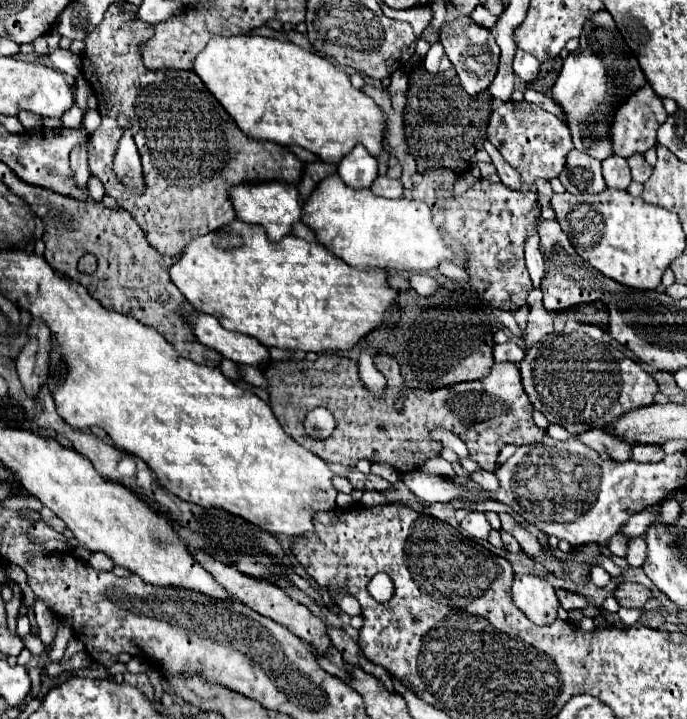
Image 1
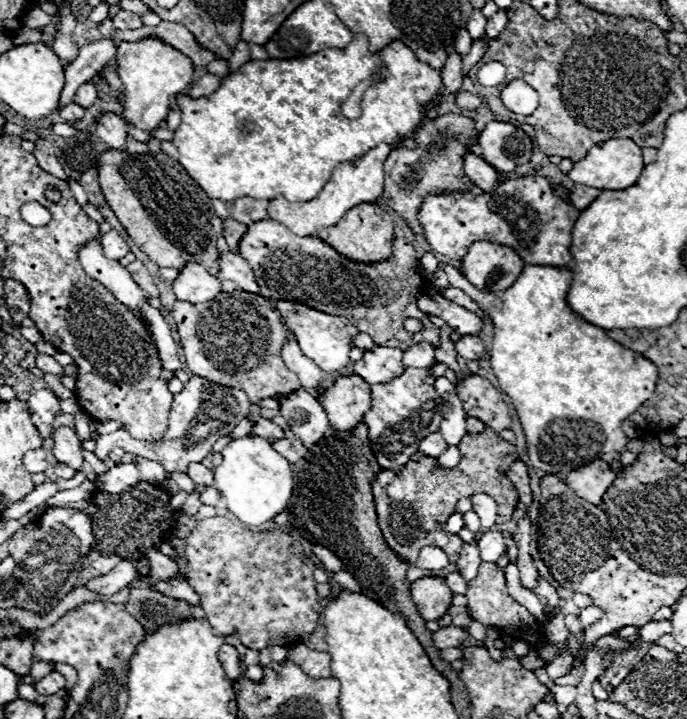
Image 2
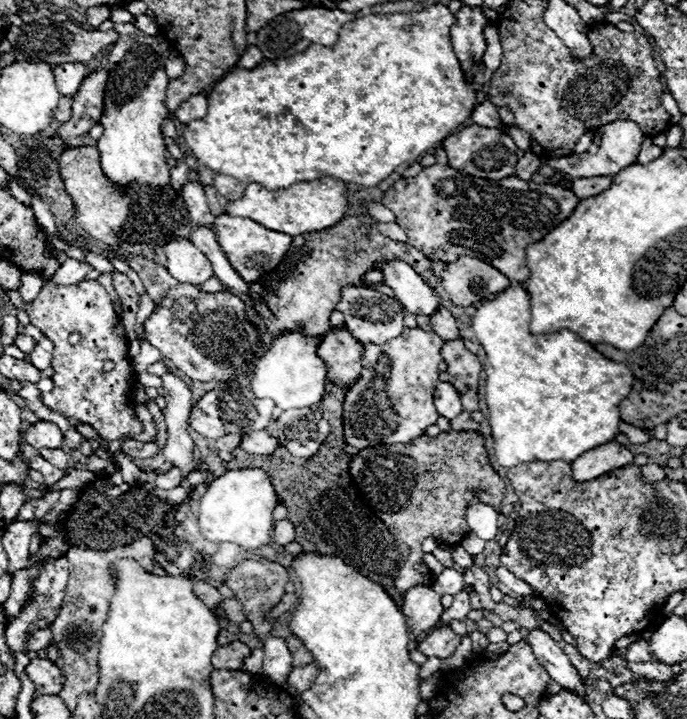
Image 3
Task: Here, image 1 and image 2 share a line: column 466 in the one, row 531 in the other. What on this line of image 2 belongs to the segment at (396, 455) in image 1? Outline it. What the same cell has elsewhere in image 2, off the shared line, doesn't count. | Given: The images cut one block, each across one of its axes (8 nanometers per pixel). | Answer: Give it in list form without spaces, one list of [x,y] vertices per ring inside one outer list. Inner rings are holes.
[[[484,428],[478,434],[466,434],[464,440],[460,442],[460,452],[462,452],[462,460],[454,470],[446,470],[438,464],[436,458],[424,456],[420,462],[410,462],[404,468],[396,468],[396,470],[382,470],[374,484],[372,484],[372,492],[374,492],[374,504],[376,504],[376,512],[378,512],[378,522],[380,522],[380,530],[382,536],[386,540],[386,544],[408,562],[408,580],[414,582],[418,578],[424,576],[446,576],[448,572],[456,572],[458,570],[458,558],[460,558],[460,548],[464,546],[462,540],[432,540],[436,528],[442,528],[446,524],[446,520],[452,516],[452,512],[456,510],[456,504],[462,496],[470,496],[476,492],[486,492],[490,494],[496,502],[498,502],[498,524],[512,520],[512,514],[516,510],[516,502],[518,502],[518,492],[514,488],[514,484],[508,480],[506,470],[518,460],[516,456],[516,446],[502,440],[494,430]],[[424,546],[438,546],[448,554],[448,568],[444,570],[436,570],[434,574],[426,574],[424,570],[416,568],[416,556],[420,552],[420,548]]]

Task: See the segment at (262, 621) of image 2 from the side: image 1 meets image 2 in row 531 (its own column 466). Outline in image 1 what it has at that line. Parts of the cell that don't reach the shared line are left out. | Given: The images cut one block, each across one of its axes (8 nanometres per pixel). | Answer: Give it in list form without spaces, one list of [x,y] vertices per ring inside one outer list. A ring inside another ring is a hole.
[[[482,178],[464,194],[446,200],[444,228],[462,242],[470,254],[466,266],[470,284],[496,308],[510,310],[512,304],[526,304],[532,282],[524,266],[524,240],[528,232],[536,232],[538,216],[540,206],[536,206],[534,194],[518,194],[504,184],[494,184]]]

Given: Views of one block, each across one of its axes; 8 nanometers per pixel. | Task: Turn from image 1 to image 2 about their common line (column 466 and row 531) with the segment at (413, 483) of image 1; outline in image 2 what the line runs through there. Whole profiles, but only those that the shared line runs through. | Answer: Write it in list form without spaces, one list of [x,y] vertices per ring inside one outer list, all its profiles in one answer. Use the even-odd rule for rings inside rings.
[[[484,532],[478,540],[478,548],[480,548],[480,558],[484,562],[498,562],[498,558],[502,556],[502,552],[506,550],[506,540],[502,536],[502,532]]]

